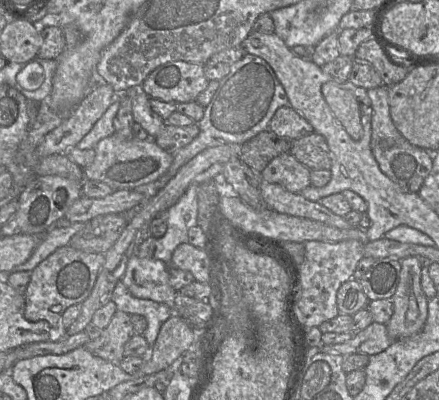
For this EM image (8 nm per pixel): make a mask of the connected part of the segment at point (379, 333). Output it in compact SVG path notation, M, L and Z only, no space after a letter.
M373 322L364 330L355 333L349 341L334 345L322 344L319 350L332 355L366 354L371 356L386 350L392 342L386 325Z

